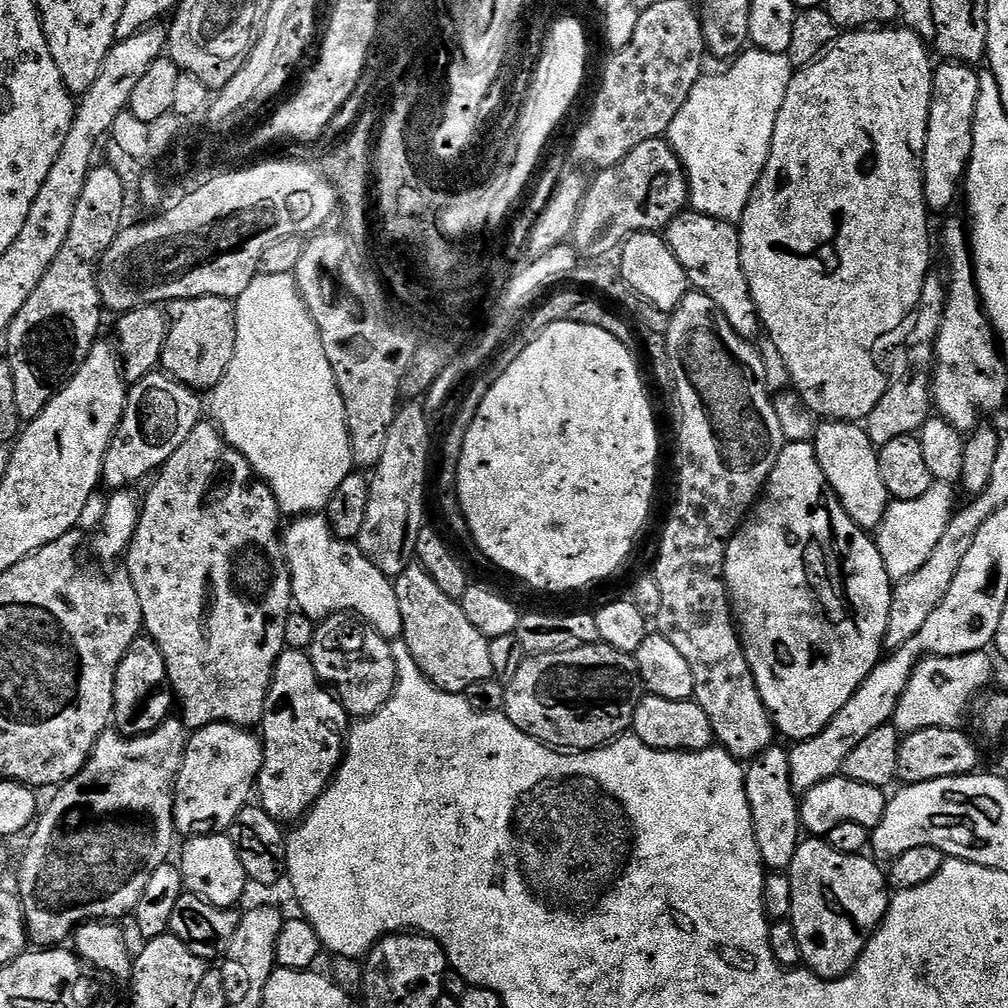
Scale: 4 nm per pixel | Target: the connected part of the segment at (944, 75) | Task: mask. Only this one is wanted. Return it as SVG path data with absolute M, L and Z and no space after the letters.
M944 62L932 73L932 105L928 119L928 133L926 134L926 150L924 151L924 190L925 193L952 192L956 183L965 179L968 170L968 159L972 153L972 119L974 106L978 106L978 86L980 72L975 67Z

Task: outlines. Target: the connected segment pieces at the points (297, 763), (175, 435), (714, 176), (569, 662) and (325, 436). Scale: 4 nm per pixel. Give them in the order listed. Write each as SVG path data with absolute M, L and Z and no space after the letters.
M285 648L272 671L272 685L266 698L266 710L262 721L264 761L258 781L258 804L281 826L292 826L303 820L312 804L326 790L344 759L344 745L350 717L340 701L318 678L307 651Z
M153 374L131 385L122 418L102 462L100 479L103 487L108 487L108 490L124 490L132 486L128 484L136 484L144 479L147 481L159 472L170 454L174 454L174 450L178 450L178 446L186 442L190 430L201 423L200 396L197 389L190 388L167 374Z
M761 48L745 50L729 64L732 65L717 76L701 75L694 90L690 90L690 98L686 98L682 110L674 114L674 122L670 122L666 139L678 154L684 173L688 175L691 211L701 212L710 218L739 222L744 218L752 192L770 158L774 122L778 122L778 114L782 110L786 90L790 90L794 69L788 55L770 54Z
M603 642L582 644L579 648L561 648L559 652L529 655L525 658L518 674L514 674L514 678L506 686L503 715L507 716L510 722L514 722L518 730L550 748L602 748L631 729L634 710L638 710L638 702L645 694L646 689L640 681L640 671L633 653L614 650Z
M257 274L234 303L234 358L222 382L211 389L211 419L229 446L241 452L250 462L252 471L267 484L281 513L290 518L323 513L330 498L334 498L334 490L342 486L342 478L354 471L354 465L346 426L346 406L334 370L330 370L330 358L326 358L326 350L322 350L318 326L301 298L300 287L292 274Z

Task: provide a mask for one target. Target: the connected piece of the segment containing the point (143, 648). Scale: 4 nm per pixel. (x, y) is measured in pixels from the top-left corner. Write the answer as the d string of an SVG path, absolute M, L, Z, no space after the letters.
M142 634L128 647L116 671L112 724L121 736L145 736L158 730L173 712L174 697L166 674L166 660L151 636Z

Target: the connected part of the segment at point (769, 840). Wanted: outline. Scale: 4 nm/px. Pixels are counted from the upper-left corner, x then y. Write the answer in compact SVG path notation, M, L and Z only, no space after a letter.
M773 746L747 765L744 781L746 798L750 802L754 838L758 842L760 861L768 870L787 870L794 862L794 854L802 839L800 800L790 782L789 749Z

